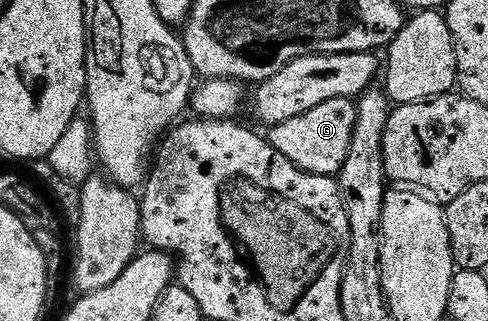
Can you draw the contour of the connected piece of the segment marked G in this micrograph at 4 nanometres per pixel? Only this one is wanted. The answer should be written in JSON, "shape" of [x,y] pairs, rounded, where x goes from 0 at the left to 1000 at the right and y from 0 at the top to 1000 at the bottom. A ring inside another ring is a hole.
{"shape":[[[672,308],[672,321],[656,321],[656,333],[639,333],[639,346],[607,358],[607,371],[559,393],[549,436],[566,470],[574,470],[574,483],[582,483],[582,495],[607,508],[607,520],[639,545],[691,555],[705,495],[713,495],[713,458],[721,458],[732,343],[732,324],[719,308]]]}

